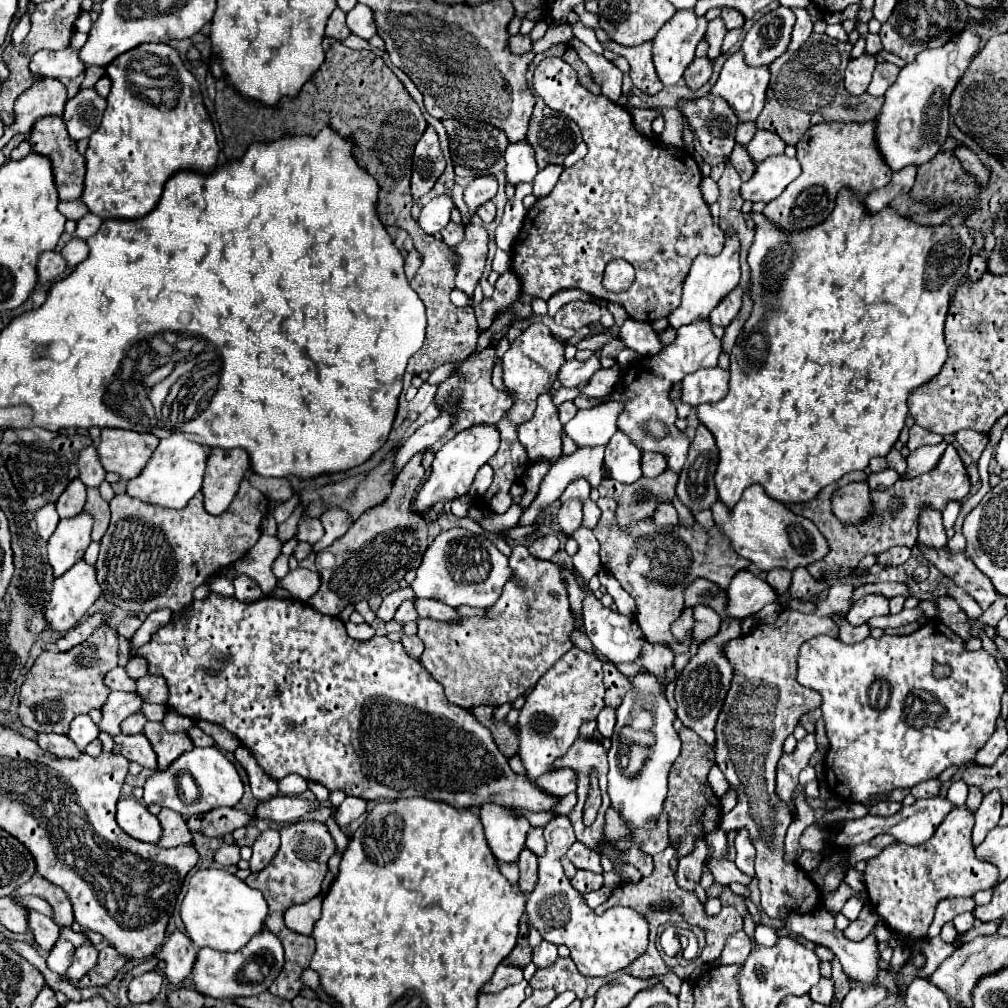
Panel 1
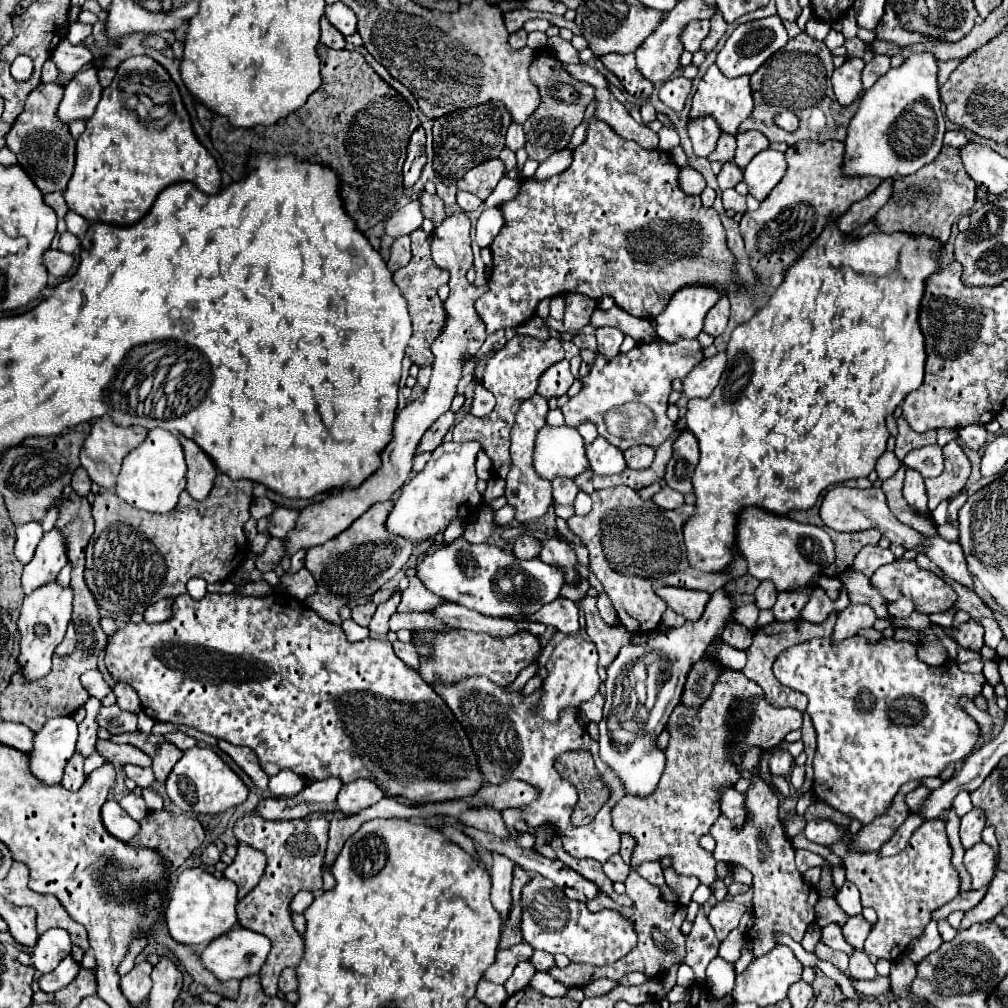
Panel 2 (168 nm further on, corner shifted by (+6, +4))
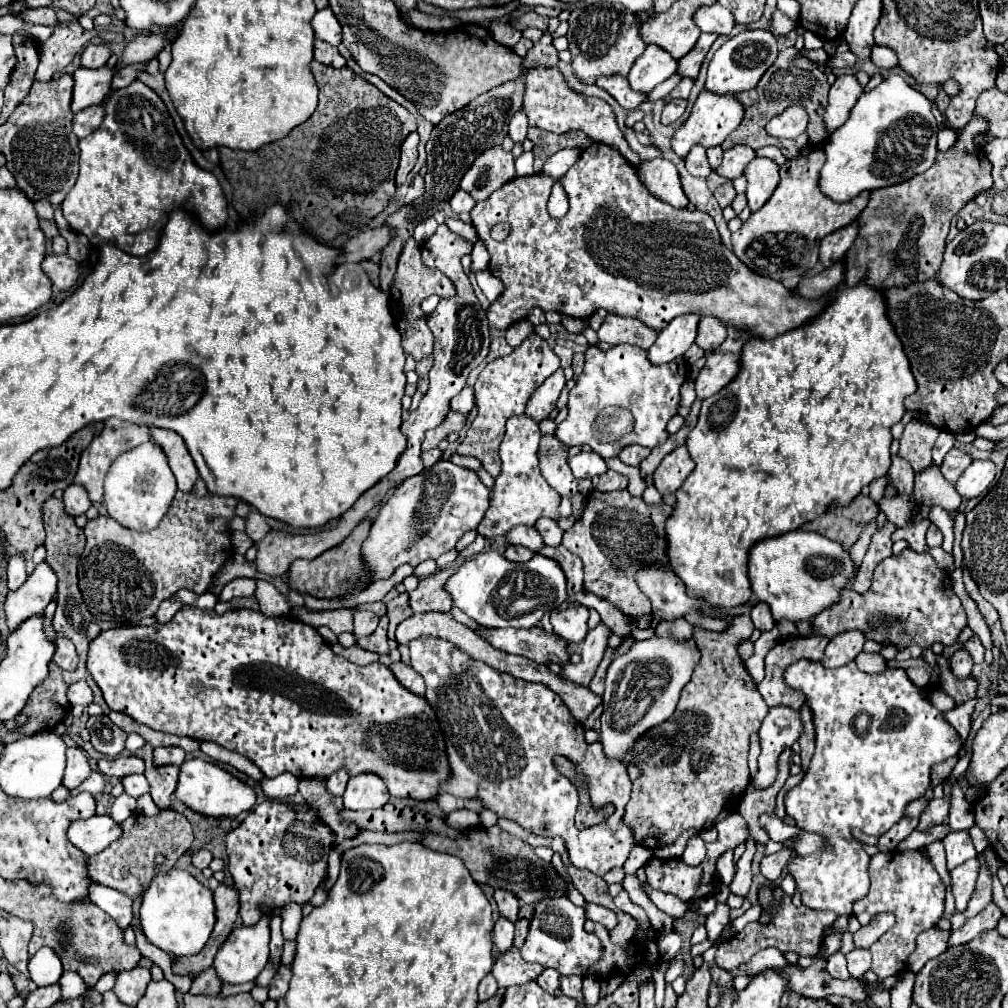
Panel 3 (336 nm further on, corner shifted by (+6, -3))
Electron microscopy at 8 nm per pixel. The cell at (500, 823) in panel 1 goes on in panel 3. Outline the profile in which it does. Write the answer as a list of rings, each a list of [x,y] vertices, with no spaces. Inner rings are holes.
[[[498,917],[494,925],[494,945],[502,953],[506,953],[512,947],[512,937],[514,937],[514,923],[508,923],[502,917]]]

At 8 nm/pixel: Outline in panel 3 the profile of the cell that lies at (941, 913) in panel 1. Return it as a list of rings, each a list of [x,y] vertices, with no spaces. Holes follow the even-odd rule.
[[[978,853],[976,859],[980,861],[980,869],[978,869],[978,881],[976,881],[976,889],[972,893],[972,899],[968,903],[968,909],[964,911],[964,915],[970,919],[974,915],[978,915],[990,901],[992,901],[992,871],[988,869],[984,857]]]

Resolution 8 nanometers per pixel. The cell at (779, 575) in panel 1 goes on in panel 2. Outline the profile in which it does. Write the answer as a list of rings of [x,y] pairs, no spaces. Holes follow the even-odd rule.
[[[764,580],[760,582],[760,586],[756,588],[754,592],[756,596],[756,604],[760,604],[760,608],[772,608],[774,602],[776,602],[776,586],[770,582],[770,580]]]

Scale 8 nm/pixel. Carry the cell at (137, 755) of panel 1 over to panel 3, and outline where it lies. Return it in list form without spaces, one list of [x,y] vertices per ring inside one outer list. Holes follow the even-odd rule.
[[[130,755],[130,757],[116,757],[116,759],[108,759],[102,757],[98,761],[98,771],[104,773],[106,777],[126,777],[132,773],[144,773],[144,761]]]

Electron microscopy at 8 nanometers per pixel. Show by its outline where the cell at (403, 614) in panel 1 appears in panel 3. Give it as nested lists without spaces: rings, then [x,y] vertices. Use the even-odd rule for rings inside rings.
[[[446,567],[426,579],[420,581],[420,585],[410,593],[410,607],[414,613],[424,611],[450,611],[452,597],[446,593],[444,585],[446,581],[456,573],[456,567]]]

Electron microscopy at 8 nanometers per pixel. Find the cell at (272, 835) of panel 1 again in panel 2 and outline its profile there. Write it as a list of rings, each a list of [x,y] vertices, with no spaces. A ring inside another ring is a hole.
[[[238,844],[238,856],[234,862],[224,870],[224,876],[236,882],[238,886],[238,898],[248,894],[256,882],[260,882],[266,868],[266,854],[260,850],[254,850],[250,844]]]

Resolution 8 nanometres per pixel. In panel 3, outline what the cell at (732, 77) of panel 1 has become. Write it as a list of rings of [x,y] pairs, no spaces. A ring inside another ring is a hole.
[[[702,91],[700,97],[696,99],[694,107],[692,107],[690,117],[682,123],[682,127],[670,139],[670,145],[672,145],[674,153],[680,159],[686,159],[686,155],[690,153],[690,149],[694,145],[702,145],[706,149],[722,145],[722,141],[740,125],[742,117],[744,117],[742,113],[744,113],[744,107],[734,99],[734,95],[716,95],[716,93]]]

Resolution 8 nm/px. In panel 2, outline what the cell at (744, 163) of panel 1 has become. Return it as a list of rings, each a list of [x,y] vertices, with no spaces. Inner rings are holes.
[[[728,162],[722,166],[722,172],[718,174],[718,188],[728,190],[734,188],[742,180],[742,168],[734,166],[734,162]]]

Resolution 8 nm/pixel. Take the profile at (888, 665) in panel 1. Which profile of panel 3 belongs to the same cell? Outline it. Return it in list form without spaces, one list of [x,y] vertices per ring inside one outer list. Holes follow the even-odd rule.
[[[798,661],[786,669],[784,677],[790,687],[804,691],[816,725],[816,753],[804,779],[784,795],[784,807],[786,815],[796,821],[798,829],[818,833],[824,839],[824,849],[806,857],[792,857],[788,873],[794,877],[796,889],[806,907],[834,911],[836,915],[850,915],[852,905],[866,897],[870,889],[870,857],[862,843],[852,839],[850,829],[856,827],[864,835],[882,835],[896,825],[904,817],[906,805],[924,797],[930,787],[930,767],[958,755],[962,749],[960,735],[928,701],[928,689],[916,687],[904,669],[886,669],[870,675],[860,671],[854,661],[840,669],[824,669],[814,661]]]

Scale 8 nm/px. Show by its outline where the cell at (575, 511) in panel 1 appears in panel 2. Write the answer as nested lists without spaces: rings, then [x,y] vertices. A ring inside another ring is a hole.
[[[556,478],[552,482],[552,488],[554,488],[554,502],[556,504],[560,504],[560,506],[572,506],[574,504],[574,498],[578,494],[578,486],[574,484],[574,480]]]

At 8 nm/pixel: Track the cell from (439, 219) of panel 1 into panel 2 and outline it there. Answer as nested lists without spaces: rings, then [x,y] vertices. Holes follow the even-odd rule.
[[[412,200],[386,220],[386,234],[394,236],[394,238],[412,234],[414,230],[418,230],[422,226],[422,222],[424,222],[422,204],[420,204],[420,200]]]

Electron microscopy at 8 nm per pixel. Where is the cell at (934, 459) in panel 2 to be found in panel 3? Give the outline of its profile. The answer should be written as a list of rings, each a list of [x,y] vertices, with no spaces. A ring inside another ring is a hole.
[[[932,465],[930,471],[924,471],[922,475],[916,475],[914,499],[920,505],[926,505],[926,507],[940,505],[946,511],[948,509],[959,509],[962,503],[956,489],[952,489],[952,483],[948,483],[942,477],[940,467],[936,467],[936,465]]]

